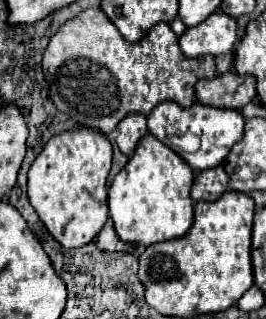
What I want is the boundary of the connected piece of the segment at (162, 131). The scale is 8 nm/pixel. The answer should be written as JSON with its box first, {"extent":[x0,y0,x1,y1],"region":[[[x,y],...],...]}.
{"extent":[146,101,244,171],"region":[[[162,101],[158,103],[152,113],[146,117],[148,119],[148,129],[152,135],[156,135],[160,141],[164,141],[168,147],[172,147],[172,141],[170,137],[172,135],[178,135],[178,133],[194,133],[200,137],[200,149],[194,151],[194,153],[186,153],[182,151],[180,147],[176,149],[176,153],[194,169],[194,171],[200,171],[200,169],[208,169],[208,167],[214,167],[214,165],[222,165],[226,155],[230,153],[232,145],[236,141],[240,141],[244,137],[244,115],[240,111],[234,111],[234,109],[218,109],[218,107],[208,107],[208,105],[200,105],[200,103],[194,103],[192,107],[184,109],[180,107],[178,103],[174,101]]]}

